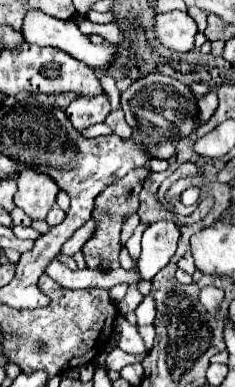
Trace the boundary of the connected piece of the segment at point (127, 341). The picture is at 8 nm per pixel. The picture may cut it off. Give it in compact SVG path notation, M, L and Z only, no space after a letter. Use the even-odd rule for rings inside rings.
M119 316L115 324L117 324L119 332L121 332L121 342L119 342L119 346L121 346L125 352L135 354L135 356L145 354L145 344L143 344L143 340L141 340L141 336L139 336L139 332L137 332L137 326L129 324L127 318L123 318L123 316Z

